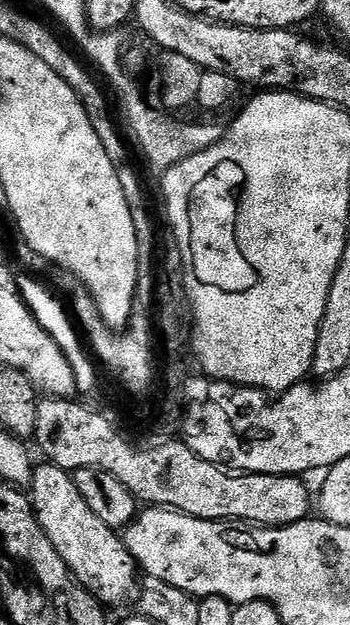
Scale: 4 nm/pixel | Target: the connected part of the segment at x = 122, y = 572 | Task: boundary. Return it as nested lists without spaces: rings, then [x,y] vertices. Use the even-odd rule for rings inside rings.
[[[49,461],[43,464],[34,469],[32,502],[48,541],[52,541],[56,553],[60,553],[64,565],[68,565],[80,586],[91,591],[99,603],[124,602],[139,586],[140,568],[126,548],[123,536],[115,528],[104,525],[104,521],[88,509],[88,501],[80,497],[80,489],[76,489],[71,472]]]

